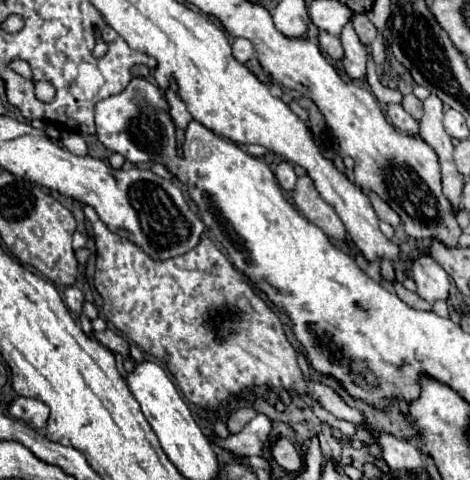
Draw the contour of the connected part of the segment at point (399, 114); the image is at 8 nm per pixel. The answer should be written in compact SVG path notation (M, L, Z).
M388 105L386 117L390 119L390 123L394 127L398 127L400 131L404 131L406 135L414 135L418 131L418 123L402 109L402 105Z

